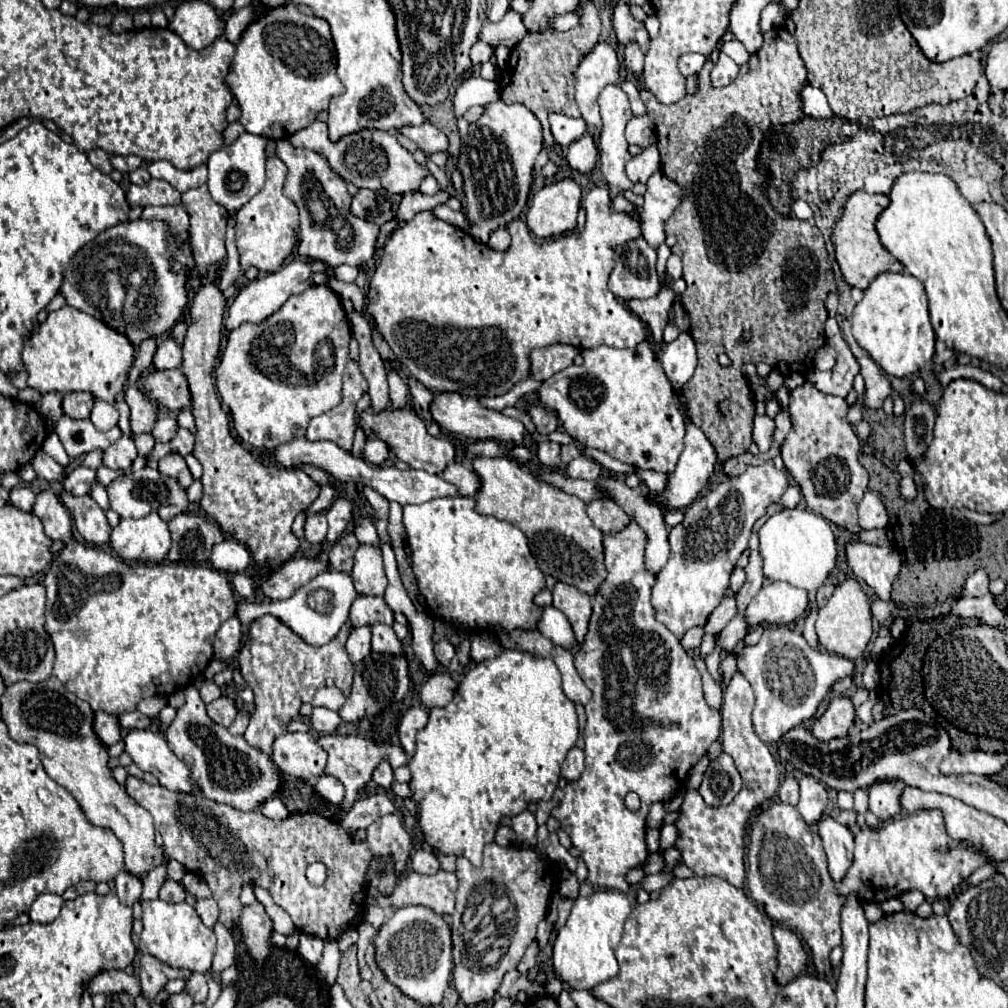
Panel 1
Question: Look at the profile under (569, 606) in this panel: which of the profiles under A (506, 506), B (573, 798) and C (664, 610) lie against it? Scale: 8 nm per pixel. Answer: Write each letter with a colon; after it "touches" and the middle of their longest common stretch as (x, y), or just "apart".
A: touches (576, 587)
B: touches (588, 622)
C: apart

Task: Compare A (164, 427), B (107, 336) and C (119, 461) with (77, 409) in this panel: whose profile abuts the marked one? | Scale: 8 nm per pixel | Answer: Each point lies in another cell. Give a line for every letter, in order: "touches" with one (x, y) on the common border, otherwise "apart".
A: apart
B: touches (82, 391)
C: apart

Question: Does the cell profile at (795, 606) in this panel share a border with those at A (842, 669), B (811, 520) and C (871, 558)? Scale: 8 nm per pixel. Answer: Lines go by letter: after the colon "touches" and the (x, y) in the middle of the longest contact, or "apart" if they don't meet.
A: touches (778, 625)
B: touches (795, 586)
C: apart

